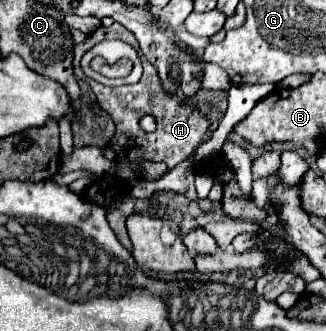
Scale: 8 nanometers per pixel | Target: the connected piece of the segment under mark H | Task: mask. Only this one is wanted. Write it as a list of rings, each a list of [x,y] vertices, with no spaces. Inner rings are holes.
[[[143,59],[143,77],[137,85],[123,85],[123,87],[105,87],[101,83],[95,83],[87,79],[101,109],[107,111],[117,125],[117,133],[113,135],[109,147],[117,153],[117,159],[121,163],[131,163],[139,159],[151,159],[151,161],[163,161],[169,169],[173,169],[177,163],[185,161],[203,139],[209,139],[207,127],[209,121],[205,115],[197,109],[191,109],[185,105],[183,99],[173,97],[163,91],[155,67]],[[143,115],[155,115],[157,117],[157,131],[155,133],[143,133],[139,127],[139,119]]]

